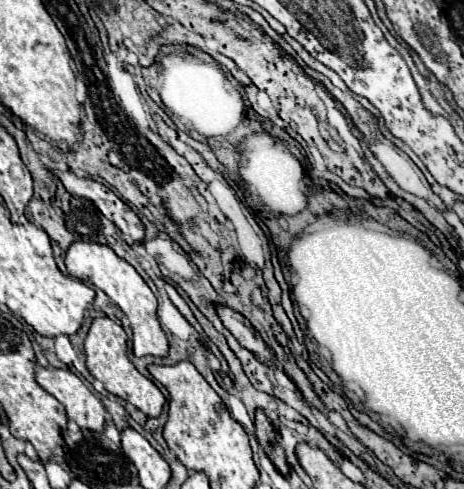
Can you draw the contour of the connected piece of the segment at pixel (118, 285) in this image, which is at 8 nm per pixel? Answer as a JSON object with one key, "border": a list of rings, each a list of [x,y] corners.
{"border":[[[74,242],[66,252],[66,268],[70,276],[82,282],[90,282],[92,286],[104,290],[112,298],[112,302],[128,316],[132,332],[134,332],[134,338],[132,338],[134,356],[142,358],[142,356],[168,354],[168,340],[156,316],[156,306],[158,306],[156,296],[152,294],[148,284],[140,278],[140,274],[126,260],[118,258],[112,248],[96,244],[96,242]]]}

